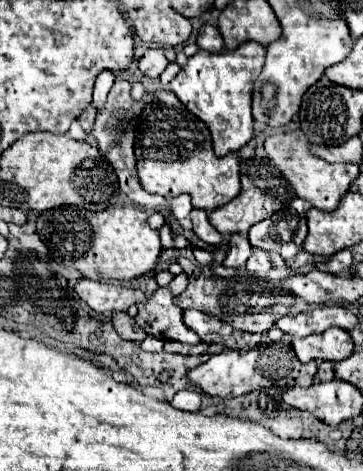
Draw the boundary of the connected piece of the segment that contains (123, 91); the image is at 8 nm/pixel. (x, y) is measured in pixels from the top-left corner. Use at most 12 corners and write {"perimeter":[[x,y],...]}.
{"perimeter":[[115,78],[91,136],[135,206],[167,214],[195,246],[167,200],[145,192],[135,168],[135,128],[145,100]]}

